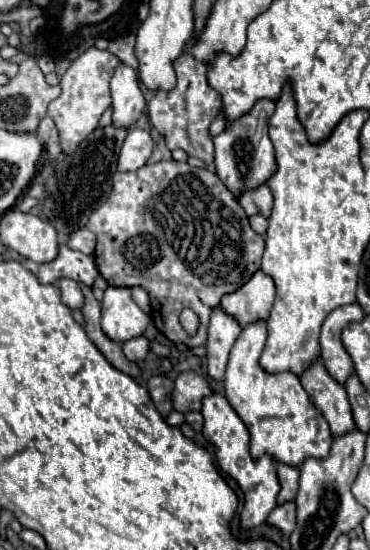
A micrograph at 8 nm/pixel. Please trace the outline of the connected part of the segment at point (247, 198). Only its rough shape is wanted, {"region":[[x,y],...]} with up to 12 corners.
{"region":[[267,185],[241,193],[247,217],[269,219],[273,195]]}

